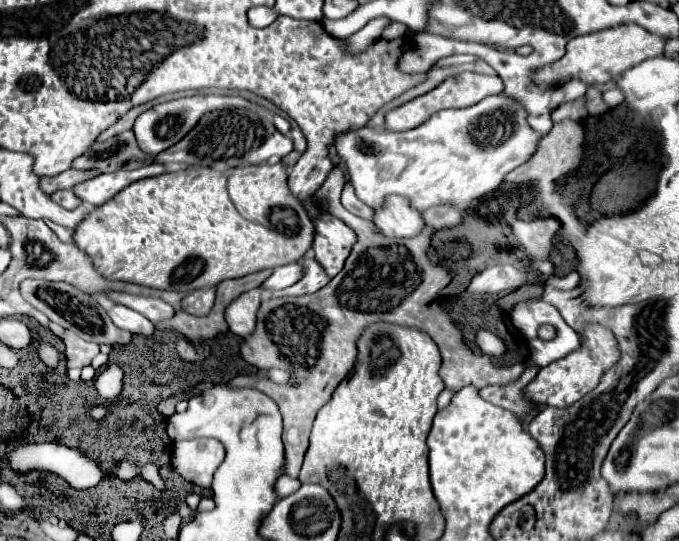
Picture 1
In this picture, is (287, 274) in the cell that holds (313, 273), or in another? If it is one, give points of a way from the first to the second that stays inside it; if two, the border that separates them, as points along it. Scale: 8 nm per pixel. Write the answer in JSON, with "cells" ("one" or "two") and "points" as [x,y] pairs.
{"cells":"two","points":[[271,294],[277,290],[292,286],[300,279],[303,266],[299,262]]}

